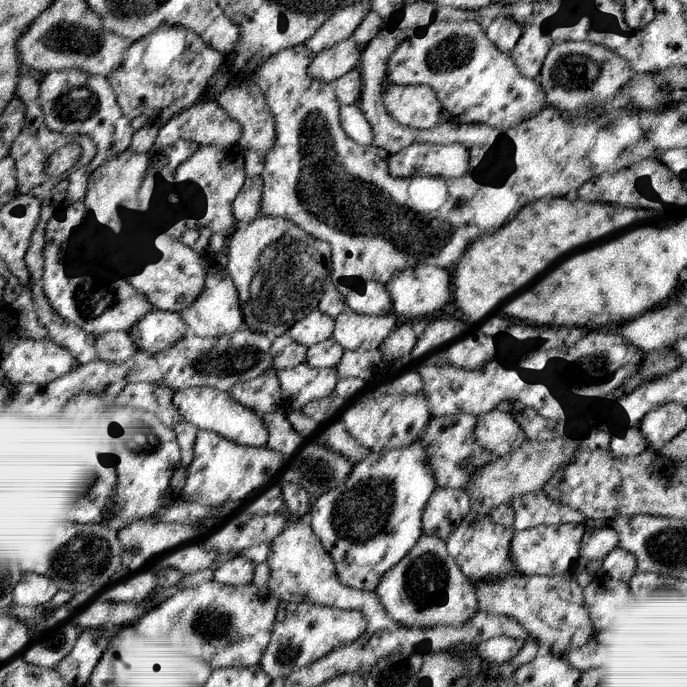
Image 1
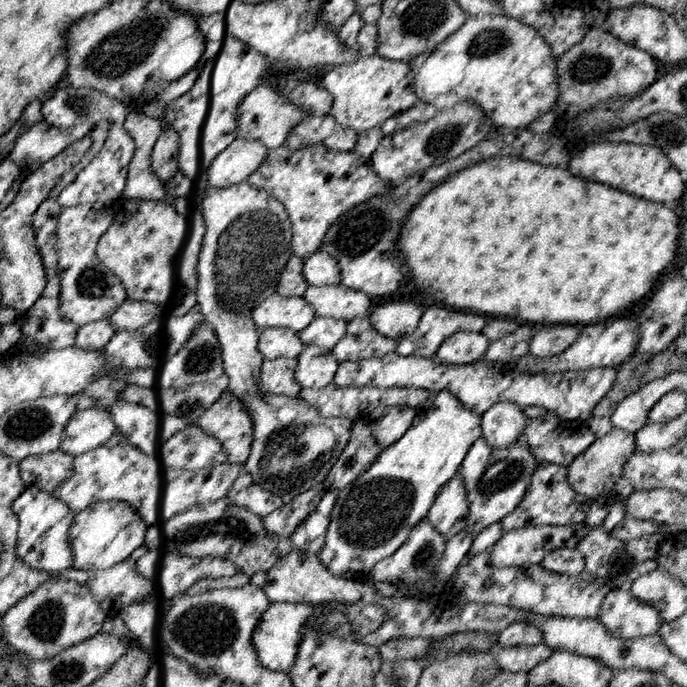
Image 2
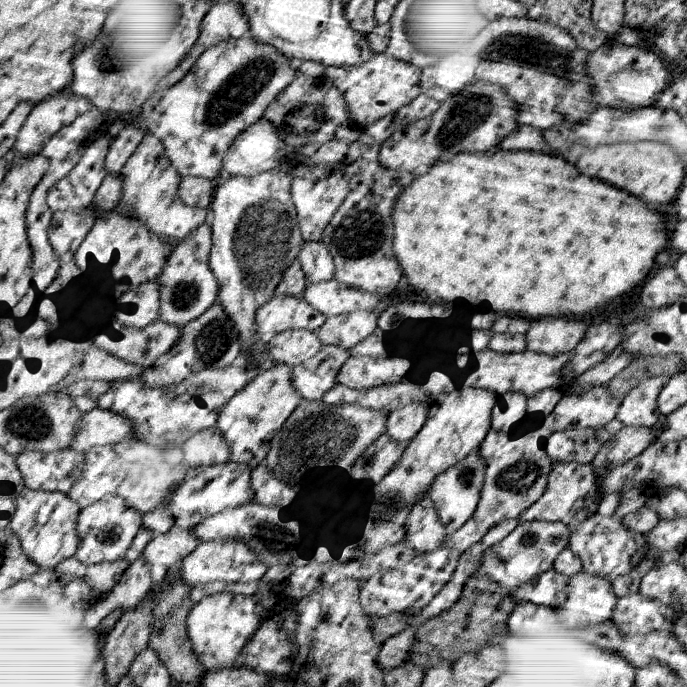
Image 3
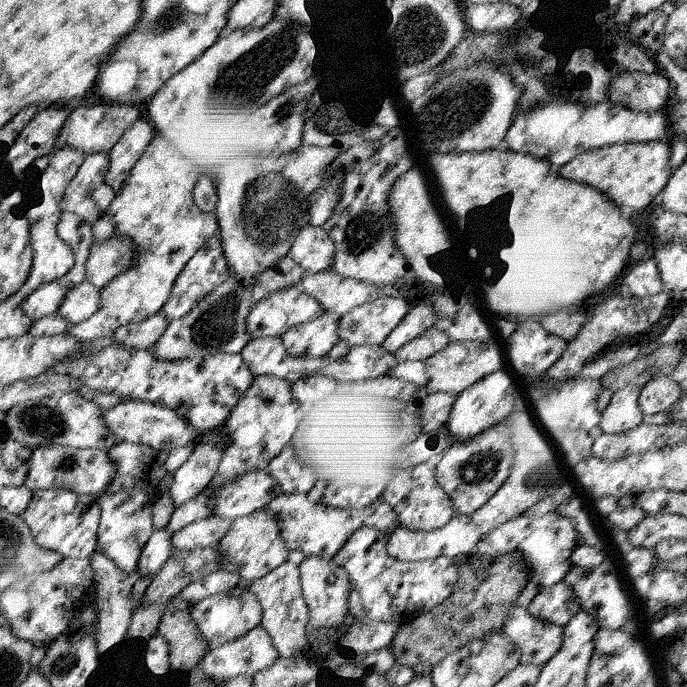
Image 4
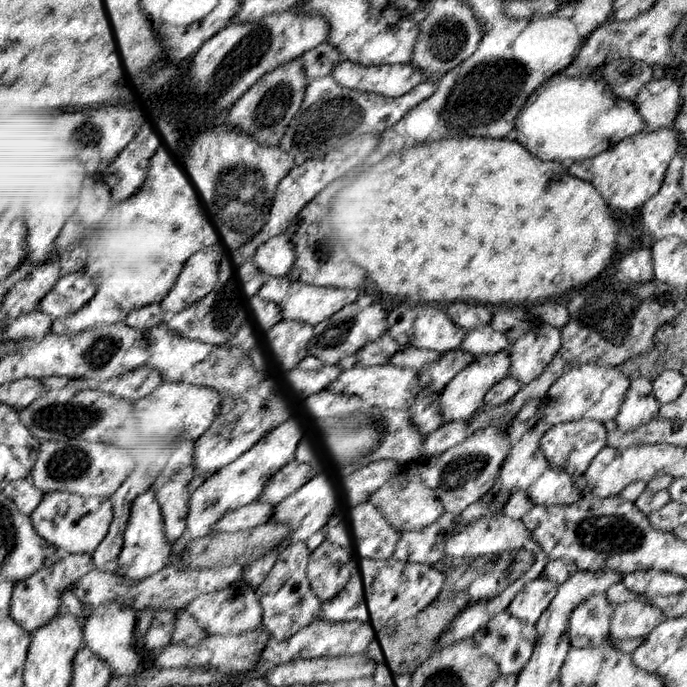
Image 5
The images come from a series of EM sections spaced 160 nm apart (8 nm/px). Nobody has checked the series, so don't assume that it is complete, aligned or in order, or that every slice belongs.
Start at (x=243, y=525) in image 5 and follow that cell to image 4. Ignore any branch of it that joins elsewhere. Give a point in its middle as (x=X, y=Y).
(x=206, y=533)

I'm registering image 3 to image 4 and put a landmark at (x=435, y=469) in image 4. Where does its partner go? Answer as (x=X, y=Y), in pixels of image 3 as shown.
(x=426, y=472)

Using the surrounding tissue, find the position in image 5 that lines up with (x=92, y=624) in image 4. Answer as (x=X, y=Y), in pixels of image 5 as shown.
(x=96, y=622)

